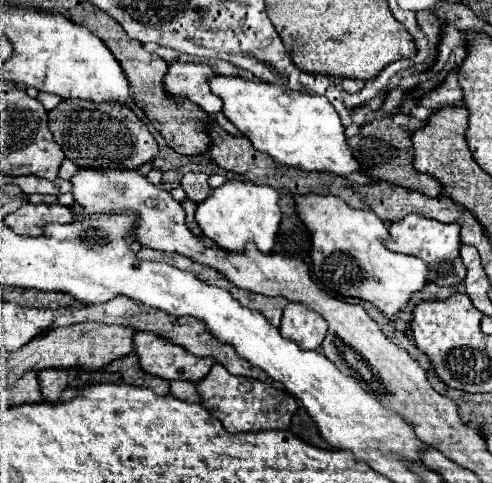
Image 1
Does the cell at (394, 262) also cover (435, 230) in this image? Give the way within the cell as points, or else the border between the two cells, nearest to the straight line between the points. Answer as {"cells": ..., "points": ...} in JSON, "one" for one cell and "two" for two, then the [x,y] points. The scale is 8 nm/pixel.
{"cells":"two","points":[[389,232],[389,239],[385,240],[385,246],[390,251],[396,253],[419,257],[422,261],[425,261],[425,264],[428,264],[428,271]]}

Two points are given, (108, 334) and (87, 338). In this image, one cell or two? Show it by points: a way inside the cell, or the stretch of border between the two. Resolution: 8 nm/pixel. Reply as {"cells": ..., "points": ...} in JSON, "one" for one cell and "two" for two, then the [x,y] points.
{"cells":"one","points":[[97,332]]}

